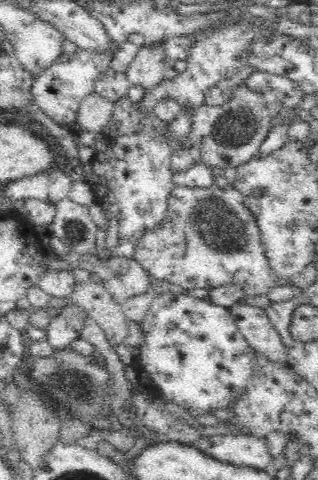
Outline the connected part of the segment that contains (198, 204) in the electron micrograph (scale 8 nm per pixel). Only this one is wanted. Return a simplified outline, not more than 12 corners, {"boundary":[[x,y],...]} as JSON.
{"boundary":[[173,185],[133,255],[178,290],[272,276],[240,191]]}

